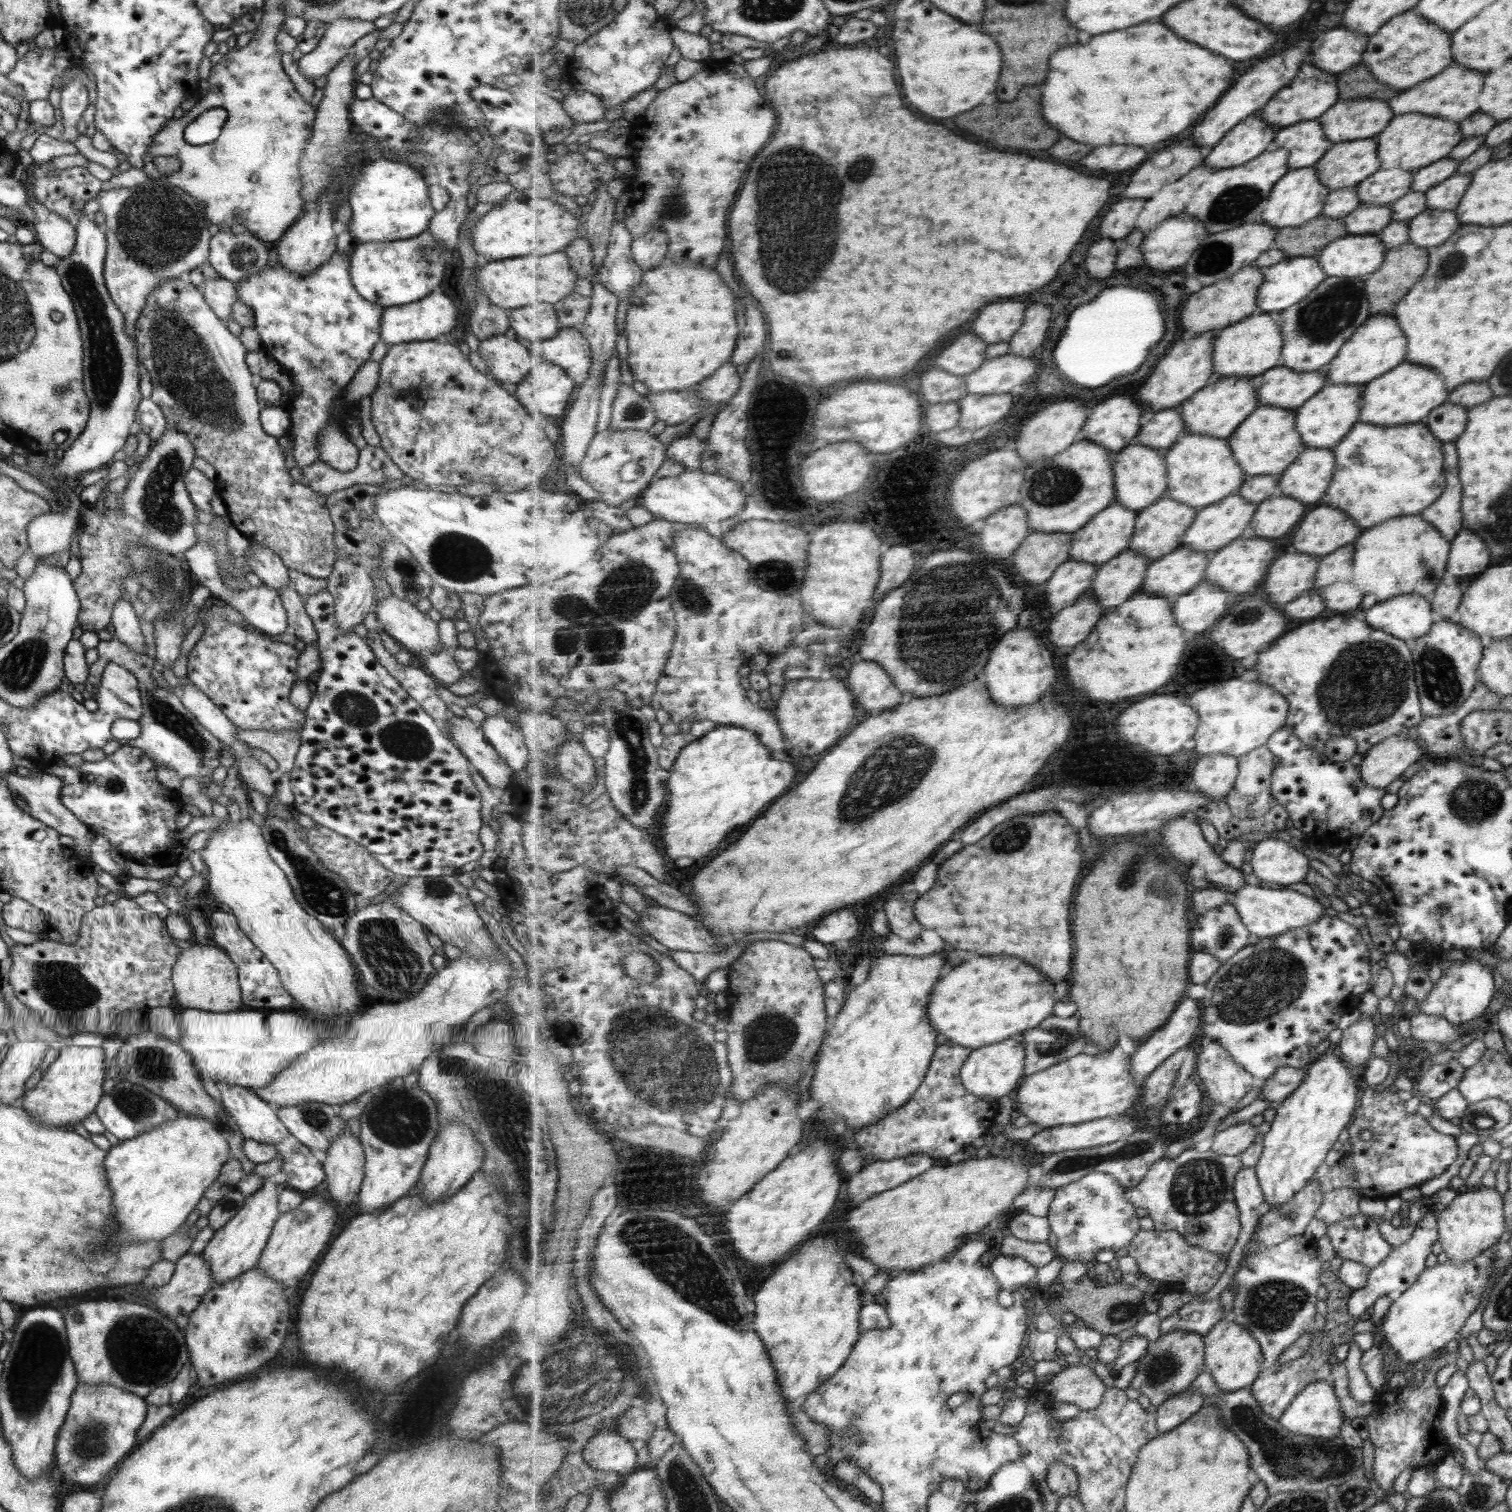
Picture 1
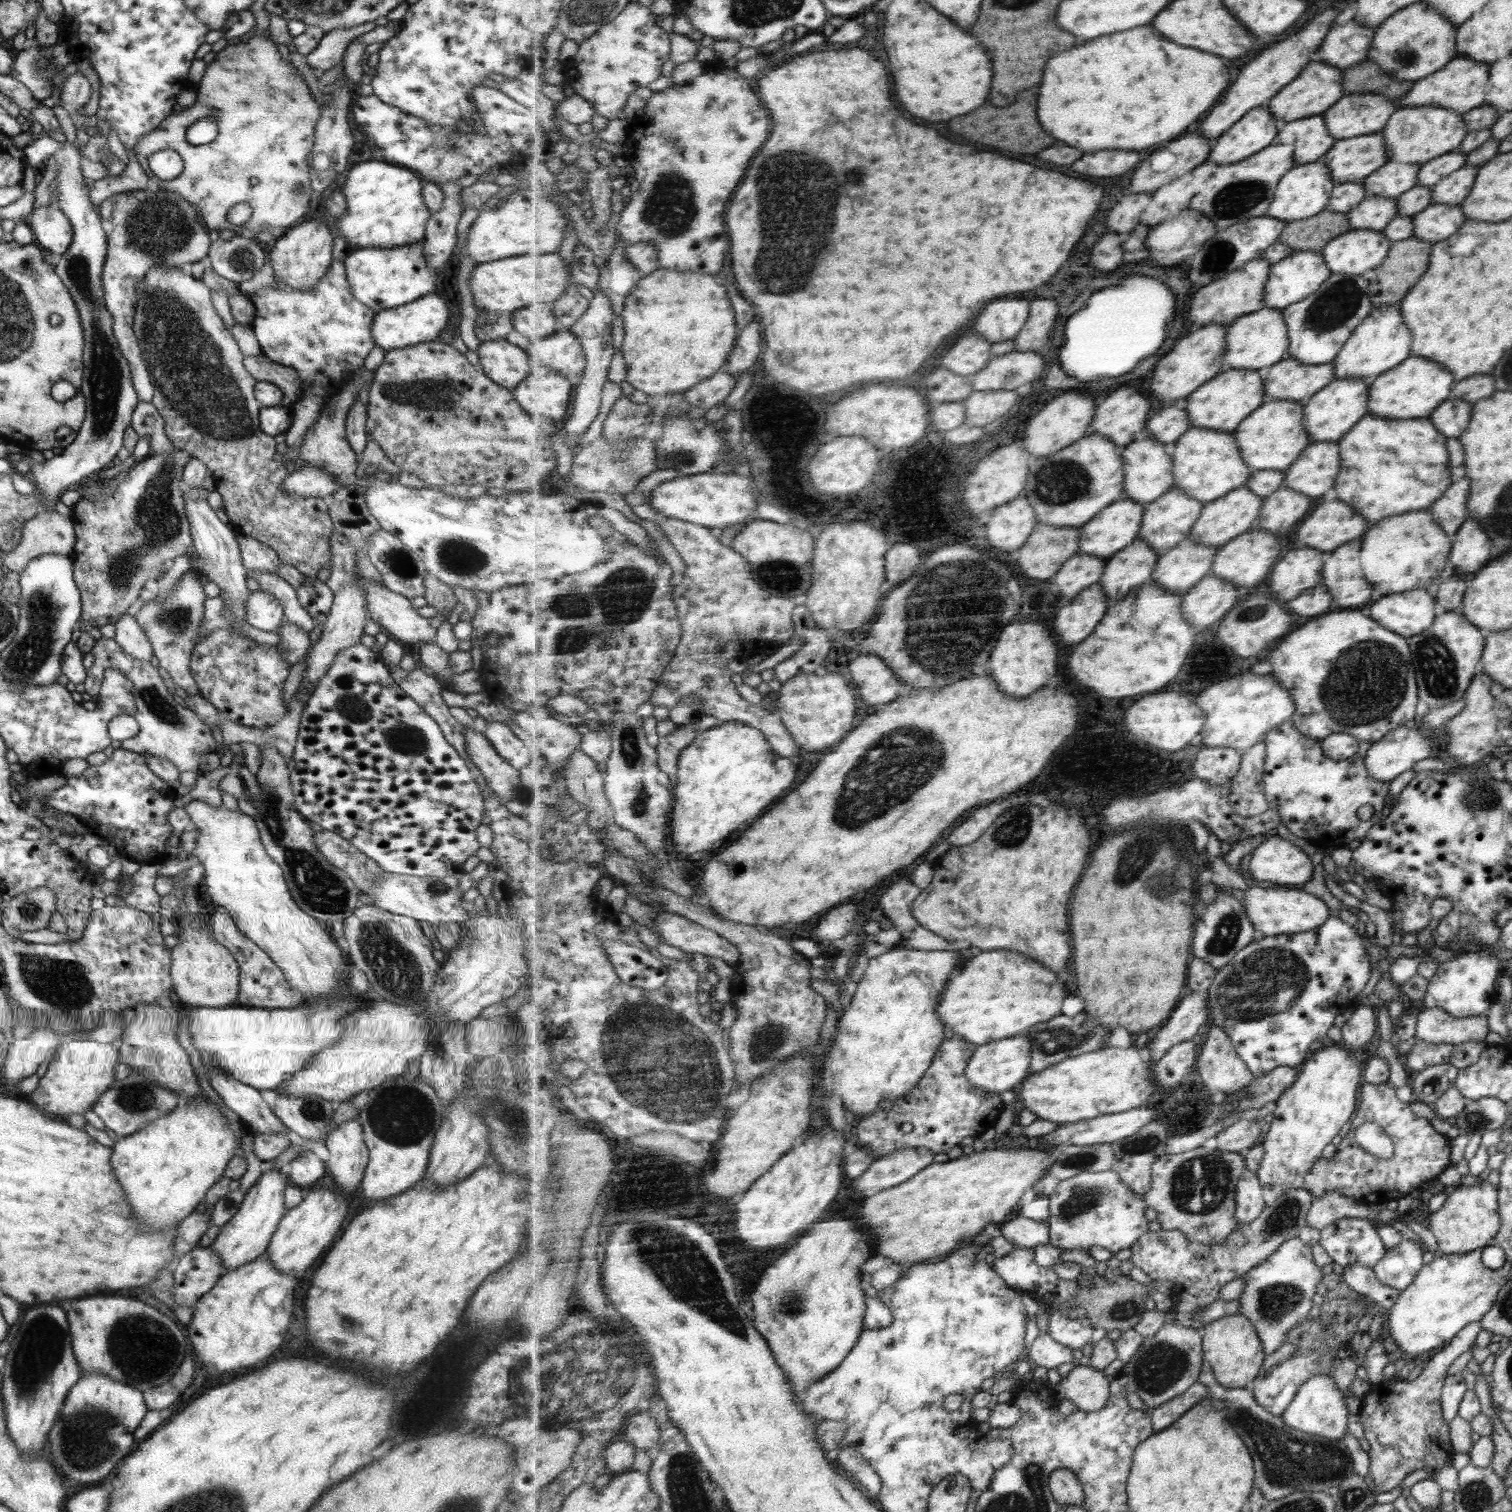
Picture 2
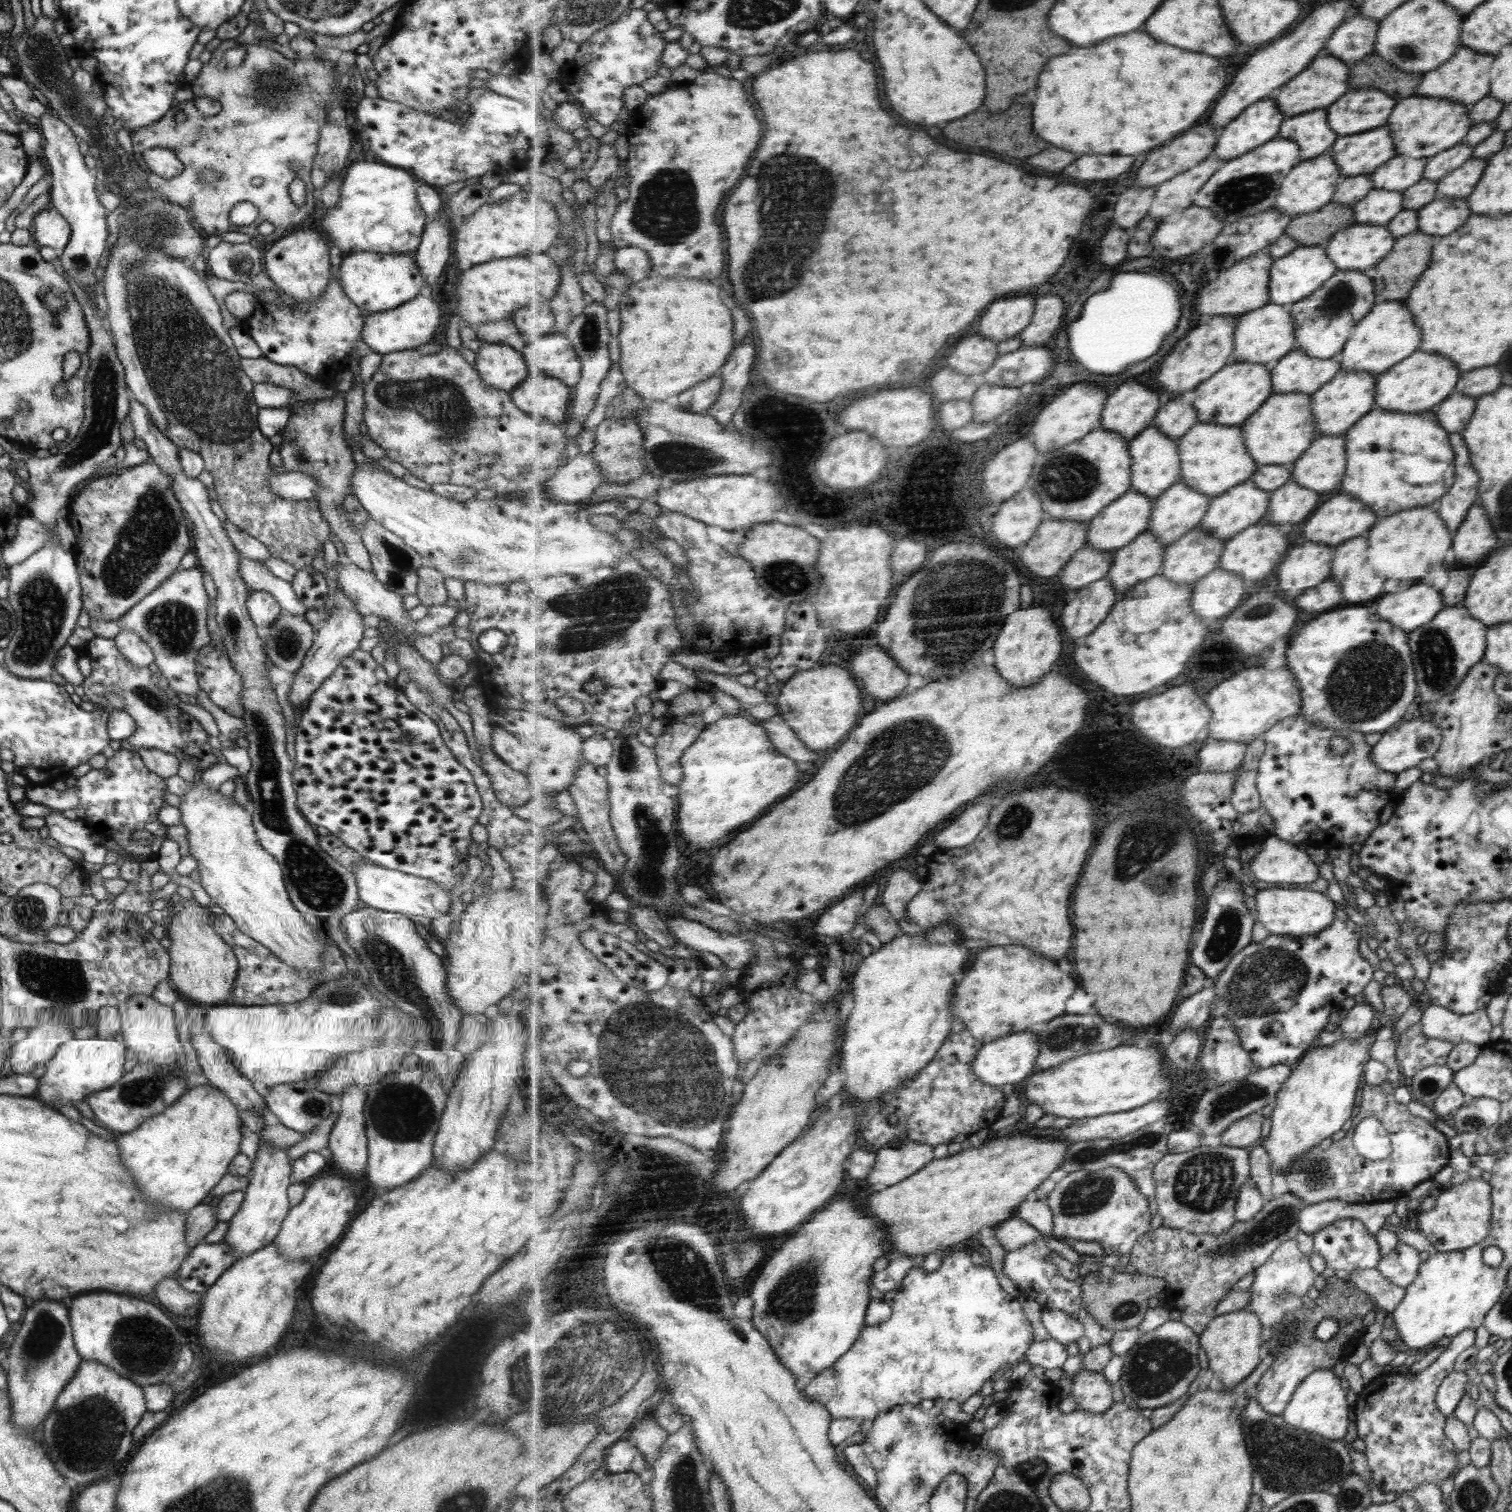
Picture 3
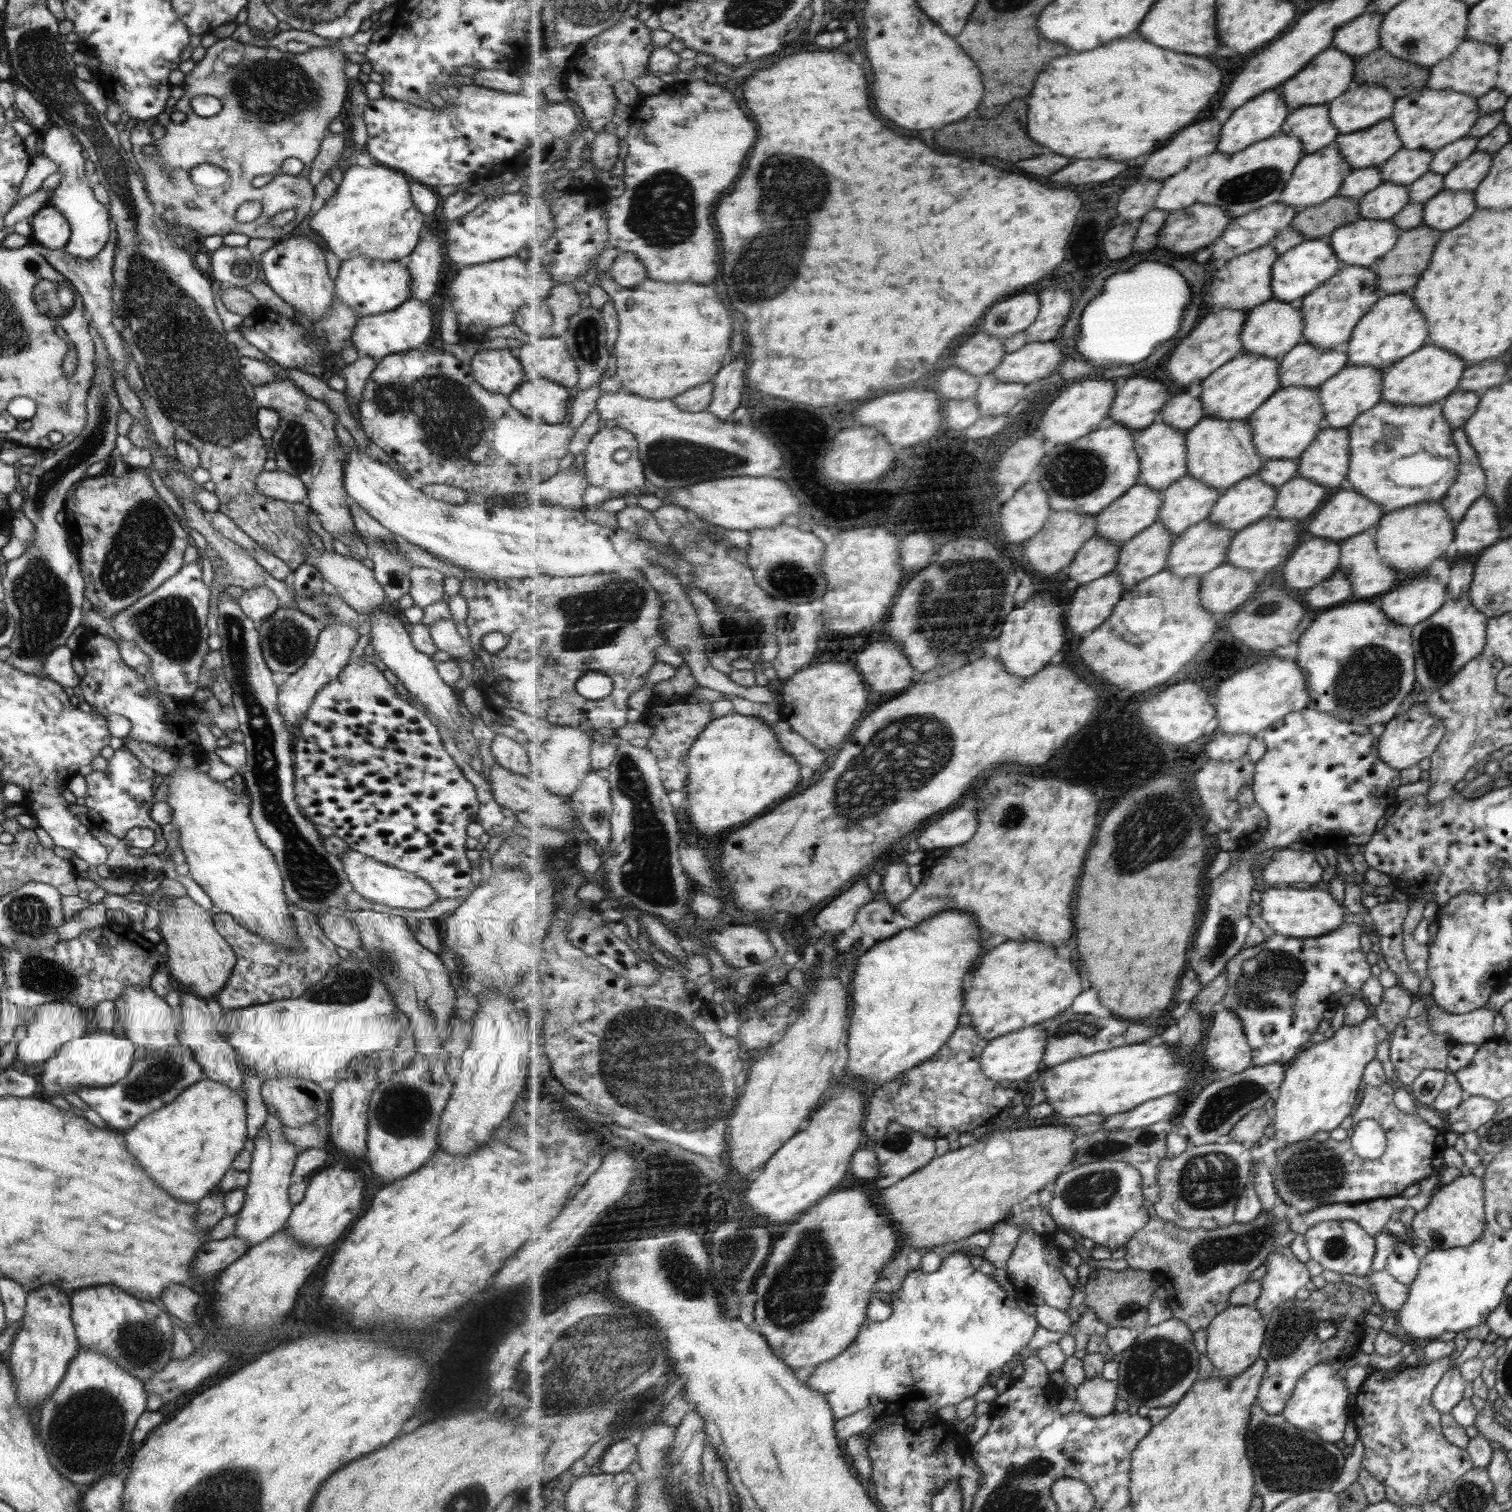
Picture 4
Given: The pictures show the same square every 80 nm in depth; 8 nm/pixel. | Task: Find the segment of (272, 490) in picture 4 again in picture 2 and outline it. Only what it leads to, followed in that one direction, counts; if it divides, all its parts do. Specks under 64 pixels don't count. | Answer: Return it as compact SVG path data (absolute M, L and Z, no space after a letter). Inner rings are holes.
M315 466L298 468L283 480L283 489L288 494L298 496L328 497L336 492L342 484L337 484L327 472Z

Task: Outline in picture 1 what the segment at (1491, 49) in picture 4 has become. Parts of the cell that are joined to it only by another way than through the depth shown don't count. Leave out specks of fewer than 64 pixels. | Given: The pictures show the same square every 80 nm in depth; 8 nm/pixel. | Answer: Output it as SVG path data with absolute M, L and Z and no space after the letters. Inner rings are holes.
M1453 63L1446 66L1442 73L1436 74L1433 78L1420 82L1418 86L1401 92L1398 96L1392 98L1388 104L1394 115L1408 113L1426 113L1432 116L1439 116L1444 120L1460 123L1479 110L1478 95L1484 85L1484 74L1466 70L1462 66Z

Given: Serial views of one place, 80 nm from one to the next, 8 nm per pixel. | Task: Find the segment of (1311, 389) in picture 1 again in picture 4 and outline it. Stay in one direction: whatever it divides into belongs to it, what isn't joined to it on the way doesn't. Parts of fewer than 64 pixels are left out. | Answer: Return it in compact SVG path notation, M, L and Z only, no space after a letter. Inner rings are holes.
M1300 344L1291 350L1281 365L1283 387L1305 386L1320 389L1321 386L1347 365L1344 348L1323 351L1318 345Z

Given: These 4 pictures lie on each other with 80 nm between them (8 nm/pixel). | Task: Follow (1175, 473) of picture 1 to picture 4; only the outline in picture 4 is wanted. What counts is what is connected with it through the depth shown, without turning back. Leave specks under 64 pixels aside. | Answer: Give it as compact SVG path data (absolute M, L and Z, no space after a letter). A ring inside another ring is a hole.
M1204 417L1187 433L1189 474L1219 491L1232 488L1245 478L1260 474L1265 466L1264 456L1258 450L1255 432L1249 420L1215 419Z

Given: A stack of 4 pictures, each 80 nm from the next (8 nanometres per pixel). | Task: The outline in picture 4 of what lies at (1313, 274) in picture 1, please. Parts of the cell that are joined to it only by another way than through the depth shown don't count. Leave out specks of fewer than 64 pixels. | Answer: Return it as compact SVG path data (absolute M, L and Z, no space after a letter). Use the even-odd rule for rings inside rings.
M1308 239L1296 248L1292 248L1290 252L1283 254L1274 265L1275 298L1287 303L1301 303L1304 298L1314 290L1320 289L1329 278L1332 278L1341 265L1342 262L1339 261L1331 243L1322 239Z

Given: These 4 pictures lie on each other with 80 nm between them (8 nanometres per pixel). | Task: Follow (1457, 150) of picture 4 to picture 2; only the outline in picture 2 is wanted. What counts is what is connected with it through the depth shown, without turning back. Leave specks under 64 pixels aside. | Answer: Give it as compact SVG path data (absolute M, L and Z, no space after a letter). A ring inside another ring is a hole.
M1452 151L1425 162L1419 168L1417 184L1432 188L1439 180L1462 168L1467 155L1462 151Z

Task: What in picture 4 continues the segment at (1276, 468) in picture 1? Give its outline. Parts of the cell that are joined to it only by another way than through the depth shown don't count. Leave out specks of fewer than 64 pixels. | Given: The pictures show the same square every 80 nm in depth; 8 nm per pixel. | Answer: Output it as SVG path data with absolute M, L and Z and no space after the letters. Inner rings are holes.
M1282 387L1248 420L1255 432L1258 450L1264 459L1300 462L1301 456L1315 444L1326 420L1321 388Z

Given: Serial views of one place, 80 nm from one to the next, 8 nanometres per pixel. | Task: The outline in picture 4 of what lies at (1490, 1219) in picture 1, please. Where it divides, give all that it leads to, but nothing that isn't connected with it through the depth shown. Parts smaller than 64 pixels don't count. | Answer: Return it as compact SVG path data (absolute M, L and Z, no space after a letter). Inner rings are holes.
M1461 1175L1449 1184L1439 1184L1426 1208L1412 1212L1408 1220L1415 1237L1429 1251L1463 1247L1476 1242L1486 1228L1482 1179Z

